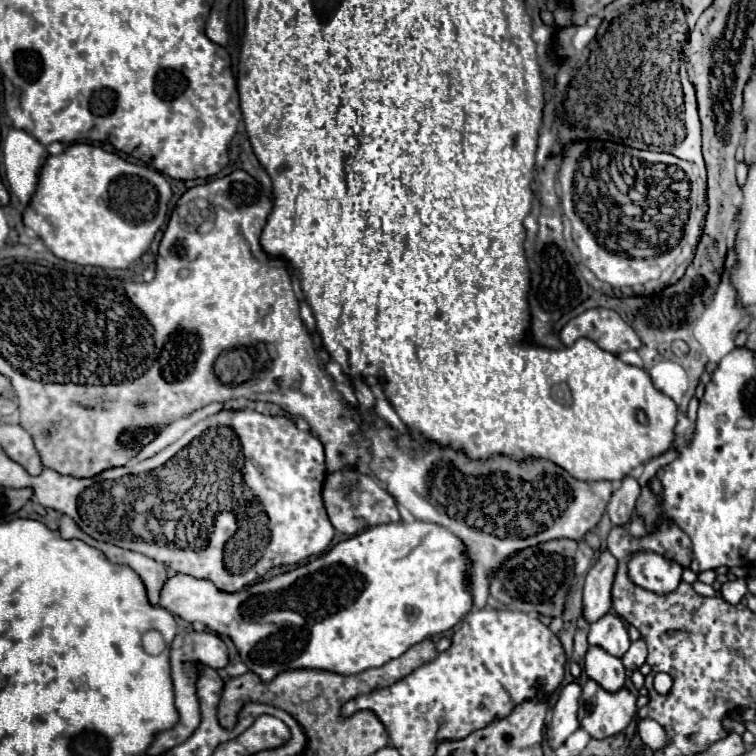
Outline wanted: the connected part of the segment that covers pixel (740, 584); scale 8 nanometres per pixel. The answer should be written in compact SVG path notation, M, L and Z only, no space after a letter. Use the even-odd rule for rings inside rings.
M742 578L742 580L726 582L726 584L722 584L722 588L720 588L722 598L724 598L726 602L730 602L730 604L738 604L738 602L746 596L746 592L748 592L748 588L746 588L746 580L744 580L744 578Z

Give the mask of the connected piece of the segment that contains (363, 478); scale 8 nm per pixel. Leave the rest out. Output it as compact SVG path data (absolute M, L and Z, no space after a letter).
M340 470L340 472L328 474L326 482L324 482L322 498L324 498L324 506L326 506L332 526L346 536L360 534L366 528L372 528L378 524L388 524L388 522L400 520L394 498L390 494L386 494L384 490L380 490L372 478L368 478L366 474L360 474L358 470Z

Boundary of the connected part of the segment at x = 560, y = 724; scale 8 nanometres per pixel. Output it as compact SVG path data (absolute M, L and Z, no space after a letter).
M572 682L572 684L566 684L558 696L558 702L552 710L552 718L546 726L546 740L552 750L562 746L566 742L566 738L572 736L580 728L580 724L576 720L580 690L582 690L580 684Z

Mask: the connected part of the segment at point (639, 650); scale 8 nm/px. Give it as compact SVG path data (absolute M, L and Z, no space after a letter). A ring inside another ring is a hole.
M636 640L636 642L632 642L630 650L622 656L622 664L624 664L626 670L634 672L634 670L638 670L644 662L646 662L646 644L644 644L644 640Z

